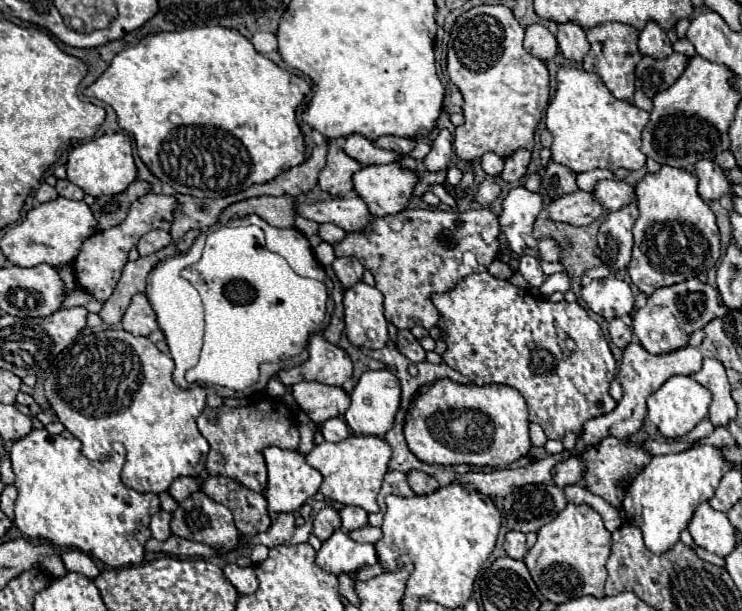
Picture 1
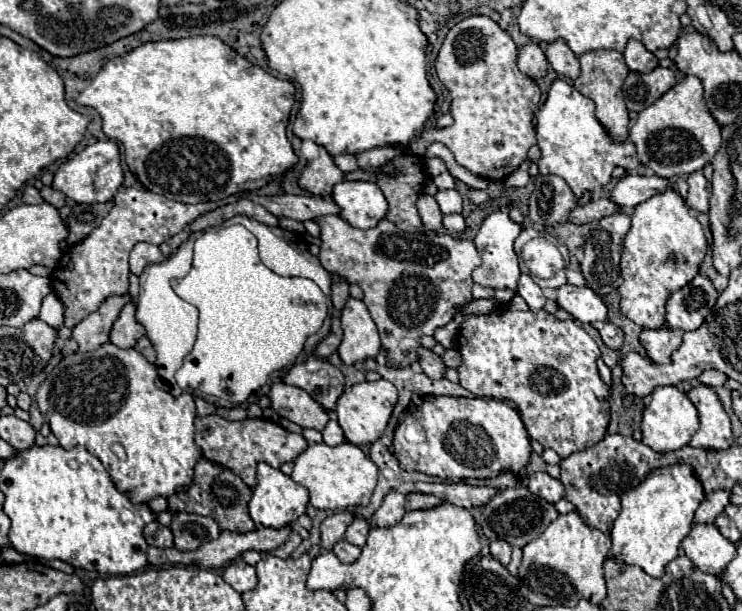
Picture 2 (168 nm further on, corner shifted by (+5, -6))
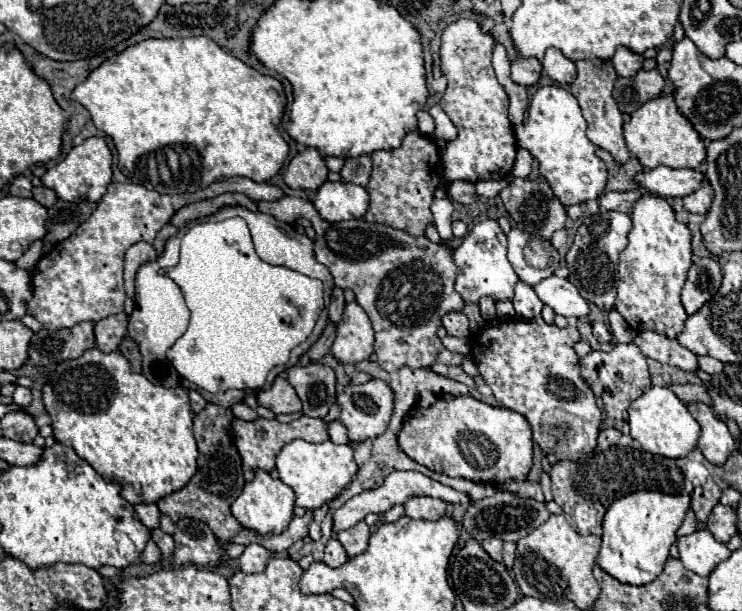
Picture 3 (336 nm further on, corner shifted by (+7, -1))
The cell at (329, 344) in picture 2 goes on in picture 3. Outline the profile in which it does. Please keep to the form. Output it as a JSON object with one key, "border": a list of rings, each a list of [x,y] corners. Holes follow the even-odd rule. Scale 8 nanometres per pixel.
{"border":[[[328,322],[326,324],[326,330],[322,332],[322,336],[316,340],[316,344],[308,350],[308,356],[310,356],[310,360],[320,360],[322,356],[326,356],[328,352],[330,352],[330,348],[332,348],[332,342],[334,342],[334,338],[336,338],[336,326],[334,326],[334,322]]]}

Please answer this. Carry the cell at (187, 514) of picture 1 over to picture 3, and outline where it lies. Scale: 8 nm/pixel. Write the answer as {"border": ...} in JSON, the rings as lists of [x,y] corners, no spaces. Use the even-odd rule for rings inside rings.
{"border":[[[182,518],[176,522],[174,532],[174,564],[202,564],[202,566],[216,566],[220,564],[220,546],[214,536],[214,532],[208,528],[208,524],[194,520],[194,518]]]}

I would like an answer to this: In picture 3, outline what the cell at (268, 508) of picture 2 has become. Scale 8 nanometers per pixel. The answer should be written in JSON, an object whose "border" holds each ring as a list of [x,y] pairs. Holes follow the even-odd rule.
{"border":[[[256,470],[256,478],[244,486],[242,494],[232,504],[232,514],[244,528],[256,530],[260,534],[280,534],[286,530],[286,526],[294,516],[294,506],[296,506],[294,498],[296,498],[294,490],[286,486],[280,478],[272,478],[264,470]]]}

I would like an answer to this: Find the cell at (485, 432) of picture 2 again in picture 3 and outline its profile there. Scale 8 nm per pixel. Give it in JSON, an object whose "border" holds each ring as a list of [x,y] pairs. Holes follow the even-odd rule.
{"border":[[[438,396],[426,410],[414,410],[398,432],[398,446],[419,464],[448,476],[460,476],[496,486],[508,480],[524,480],[532,468],[532,430],[528,420],[504,406],[490,406],[472,396]]]}

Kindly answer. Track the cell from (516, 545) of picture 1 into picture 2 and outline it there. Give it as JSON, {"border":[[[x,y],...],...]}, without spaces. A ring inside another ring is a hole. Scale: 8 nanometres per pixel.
{"border":[[[492,541],[490,543],[490,555],[500,561],[502,565],[510,563],[510,555],[512,555],[512,547],[506,541]]]}

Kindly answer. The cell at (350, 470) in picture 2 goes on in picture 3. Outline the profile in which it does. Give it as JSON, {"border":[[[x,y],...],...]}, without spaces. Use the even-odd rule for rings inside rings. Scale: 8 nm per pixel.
{"border":[[[306,440],[286,444],[276,458],[276,468],[280,472],[280,480],[296,492],[296,504],[306,510],[316,510],[334,500],[358,474],[354,448],[350,444],[334,444],[330,440],[322,444]]]}

